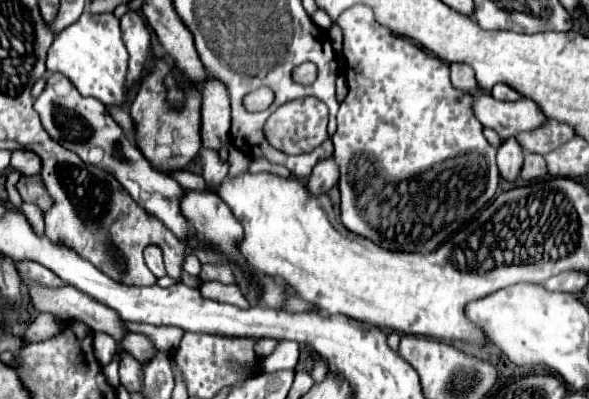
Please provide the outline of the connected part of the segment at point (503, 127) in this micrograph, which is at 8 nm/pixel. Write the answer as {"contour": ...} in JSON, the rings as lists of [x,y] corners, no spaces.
{"contour":[[[474,90],[470,94],[474,96],[476,118],[482,122],[482,126],[496,130],[504,140],[516,136],[518,132],[534,130],[546,122],[546,116],[542,110],[538,110],[538,104],[530,102],[528,98],[518,102],[500,102],[482,90]]]}

